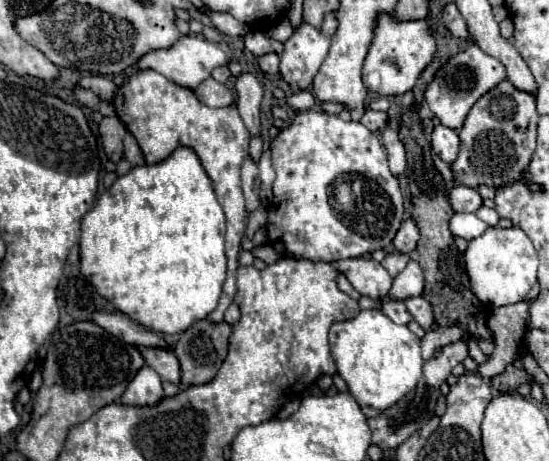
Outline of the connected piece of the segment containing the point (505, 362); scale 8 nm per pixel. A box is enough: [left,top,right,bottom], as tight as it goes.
[478,301,532,377]

